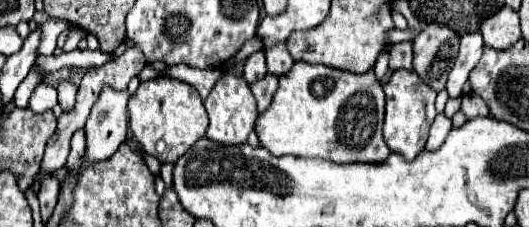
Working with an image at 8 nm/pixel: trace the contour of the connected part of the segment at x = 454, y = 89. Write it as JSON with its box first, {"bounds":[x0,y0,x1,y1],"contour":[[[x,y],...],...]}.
{"bounds":[446,33,484,99],"contour":[[[466,33],[464,37],[460,37],[460,51],[446,81],[446,91],[450,99],[456,99],[462,95],[462,87],[468,81],[468,75],[476,67],[476,61],[482,55],[482,45],[484,41],[480,33]]]}

